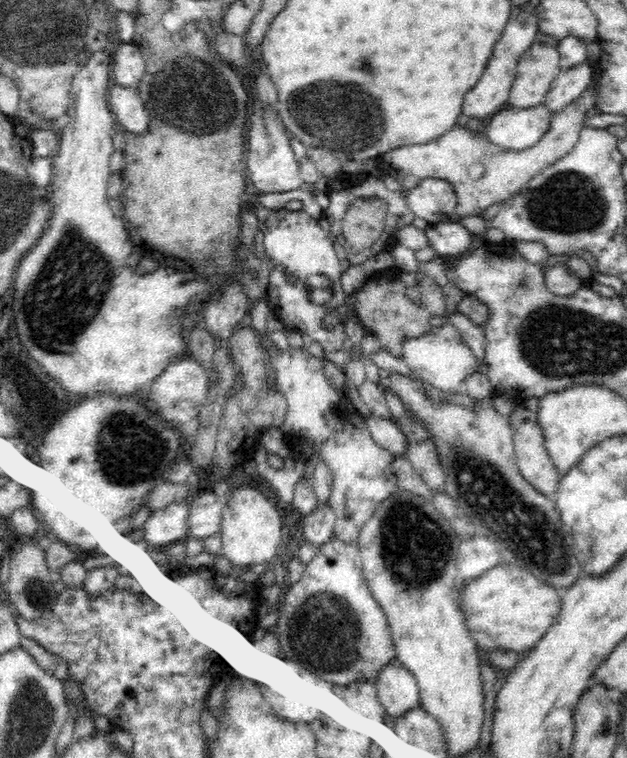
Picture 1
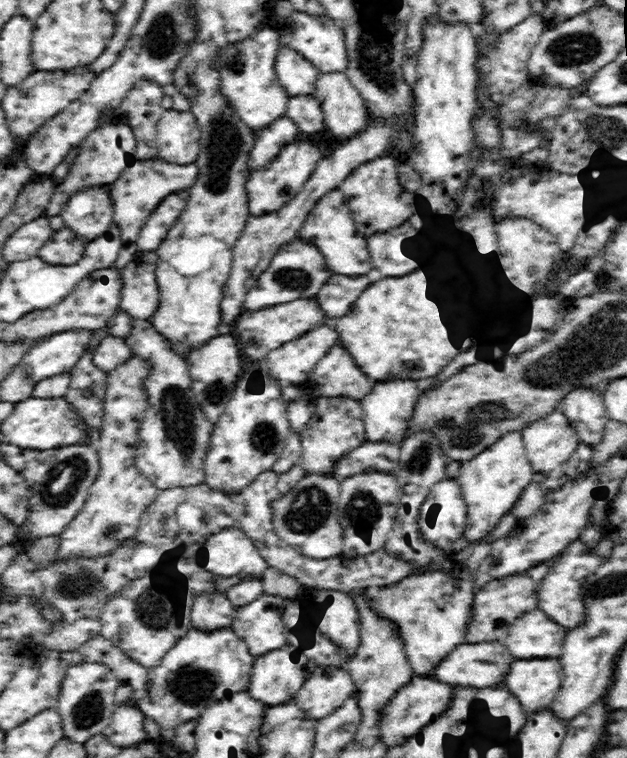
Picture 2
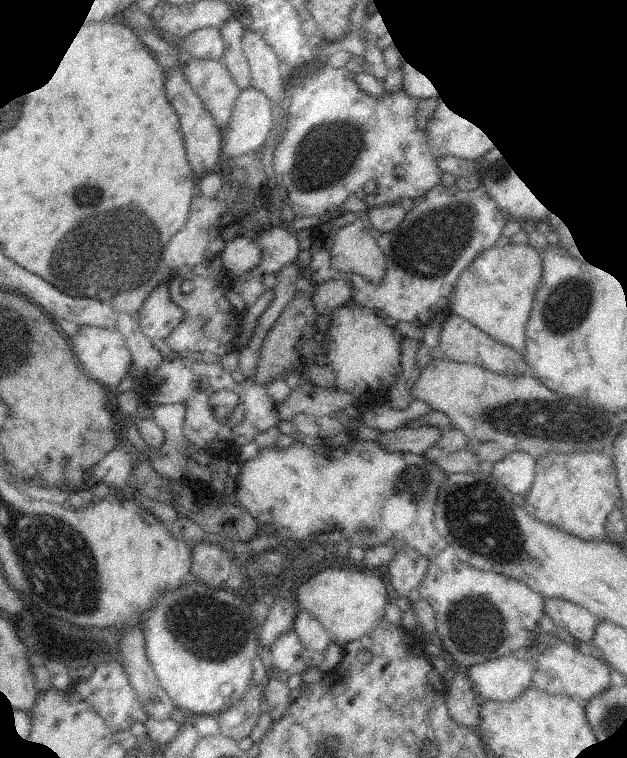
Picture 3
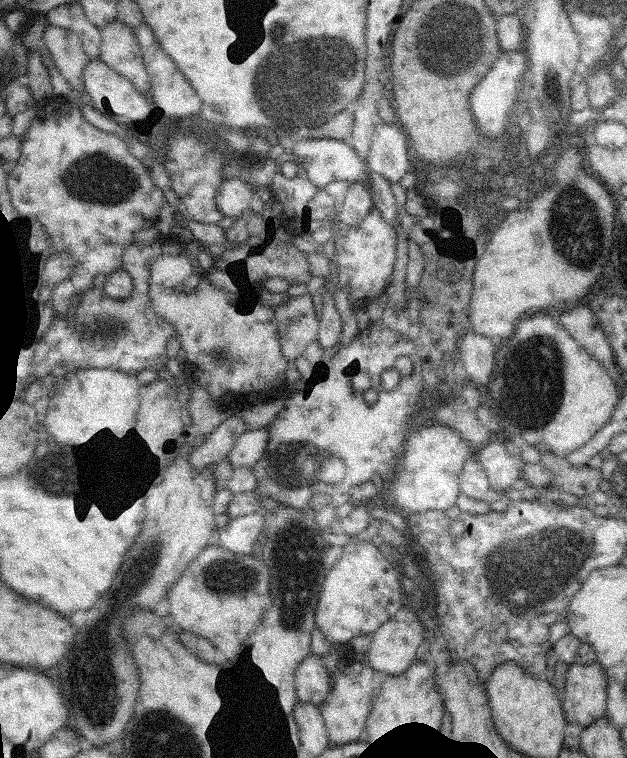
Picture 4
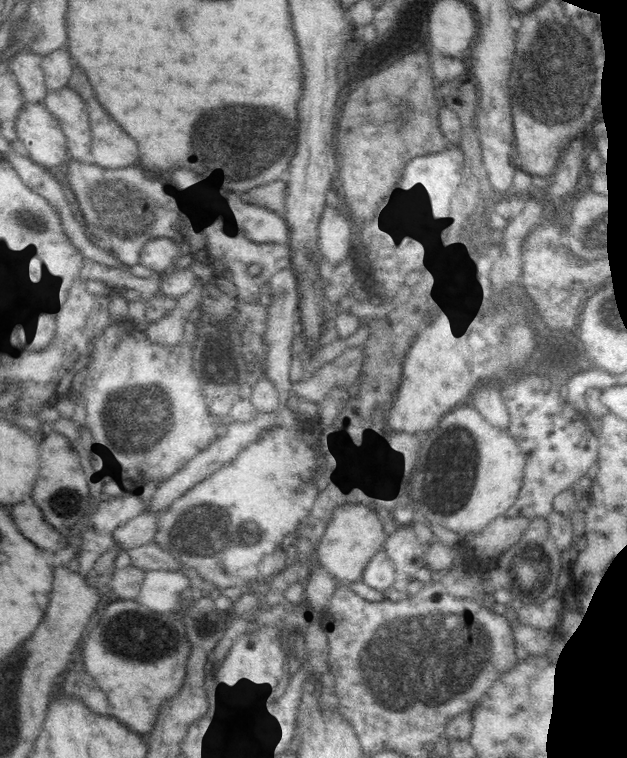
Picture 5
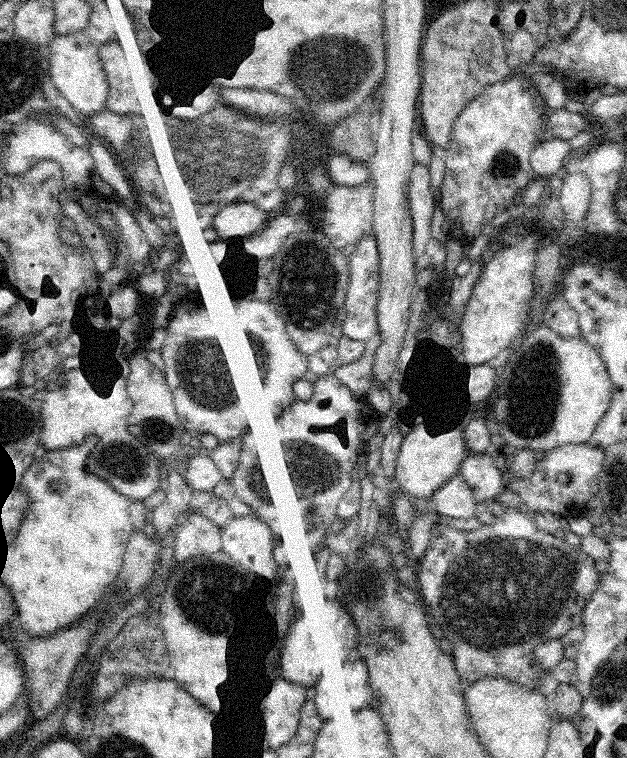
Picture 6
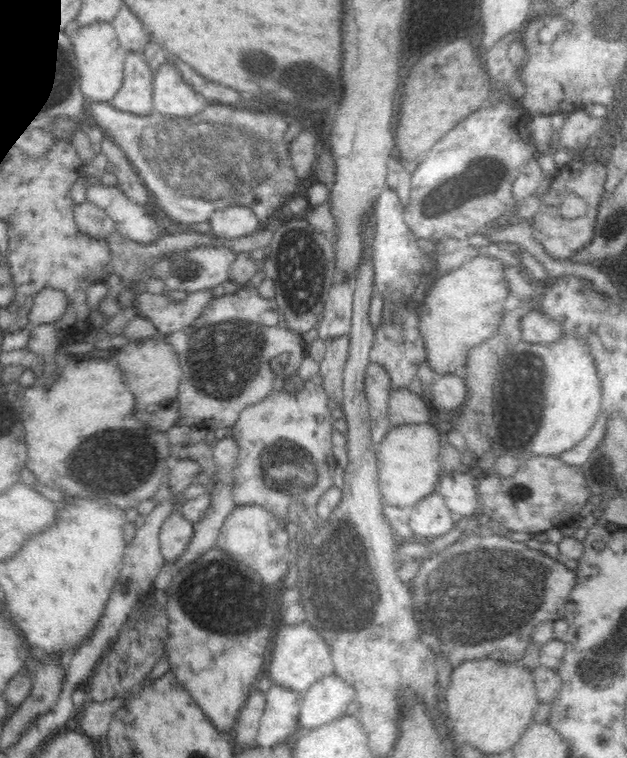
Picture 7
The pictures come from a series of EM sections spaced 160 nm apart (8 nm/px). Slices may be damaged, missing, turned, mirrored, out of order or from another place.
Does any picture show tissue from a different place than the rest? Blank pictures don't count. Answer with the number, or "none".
2

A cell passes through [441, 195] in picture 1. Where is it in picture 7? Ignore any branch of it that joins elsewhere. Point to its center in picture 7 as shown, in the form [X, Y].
[235, 222]

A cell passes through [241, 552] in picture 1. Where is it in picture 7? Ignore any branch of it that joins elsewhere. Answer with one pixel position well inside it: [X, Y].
[408, 464]

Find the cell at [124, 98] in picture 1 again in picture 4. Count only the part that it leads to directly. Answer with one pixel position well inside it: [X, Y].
[495, 95]

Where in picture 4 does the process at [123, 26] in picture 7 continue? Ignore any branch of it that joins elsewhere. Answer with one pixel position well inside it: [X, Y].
[99, 5]

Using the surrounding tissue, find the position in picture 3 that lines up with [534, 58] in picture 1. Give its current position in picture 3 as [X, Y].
[195, 75]

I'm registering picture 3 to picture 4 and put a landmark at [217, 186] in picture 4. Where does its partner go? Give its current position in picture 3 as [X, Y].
[255, 240]

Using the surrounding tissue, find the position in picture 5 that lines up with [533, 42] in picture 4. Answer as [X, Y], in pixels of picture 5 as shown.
[484, 133]

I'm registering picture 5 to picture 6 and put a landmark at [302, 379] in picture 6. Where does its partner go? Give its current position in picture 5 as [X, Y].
[214, 437]

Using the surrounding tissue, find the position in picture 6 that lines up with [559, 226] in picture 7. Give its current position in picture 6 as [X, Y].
[565, 210]

